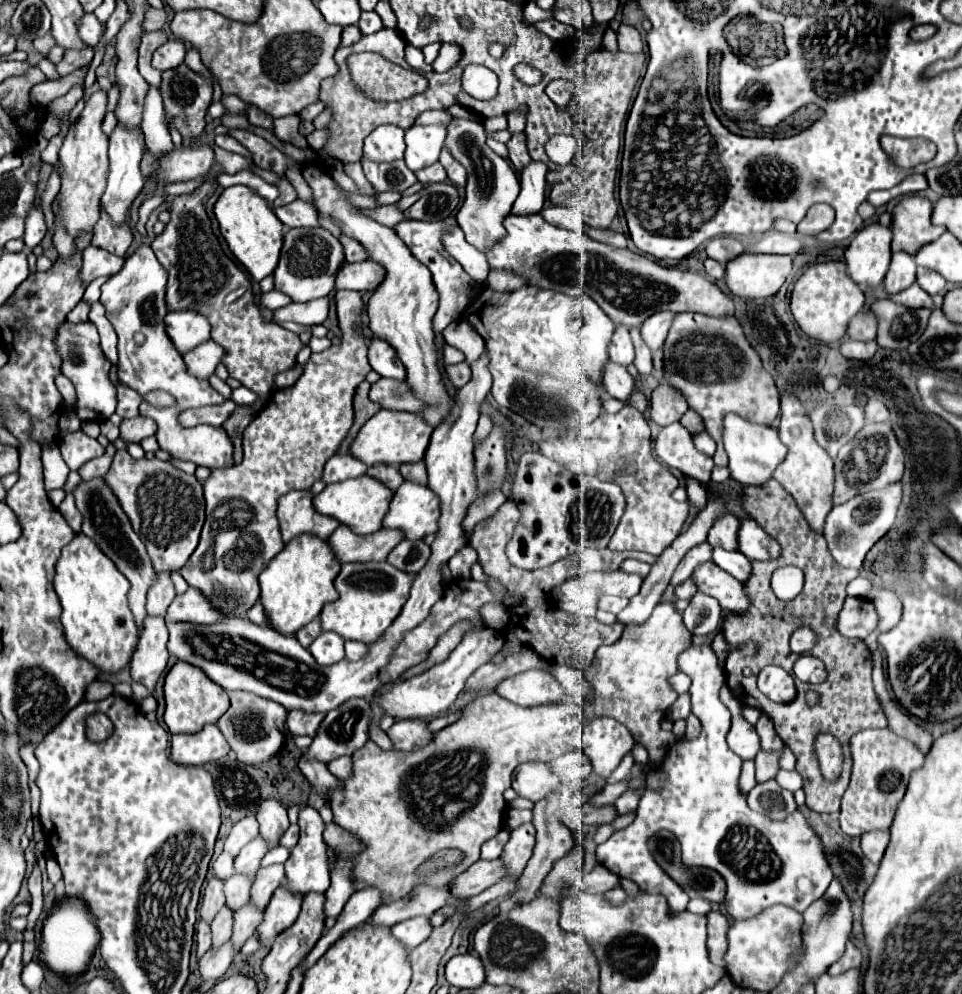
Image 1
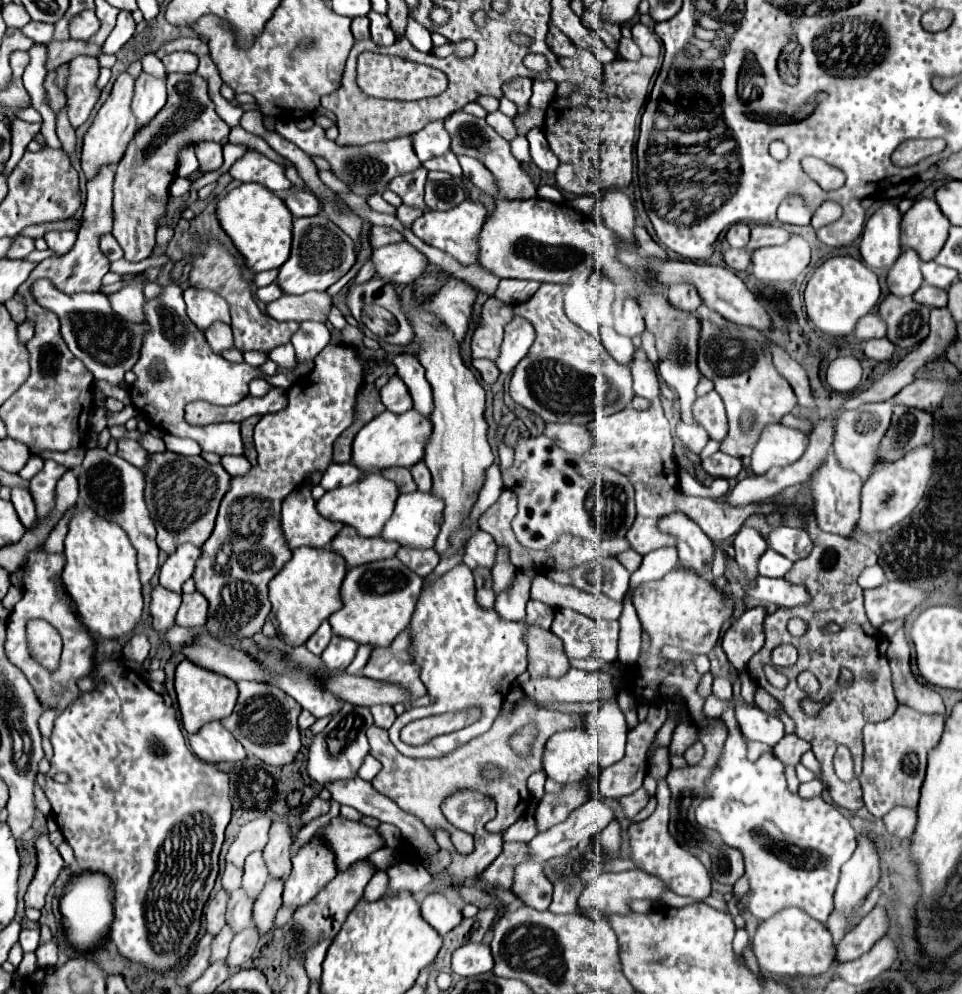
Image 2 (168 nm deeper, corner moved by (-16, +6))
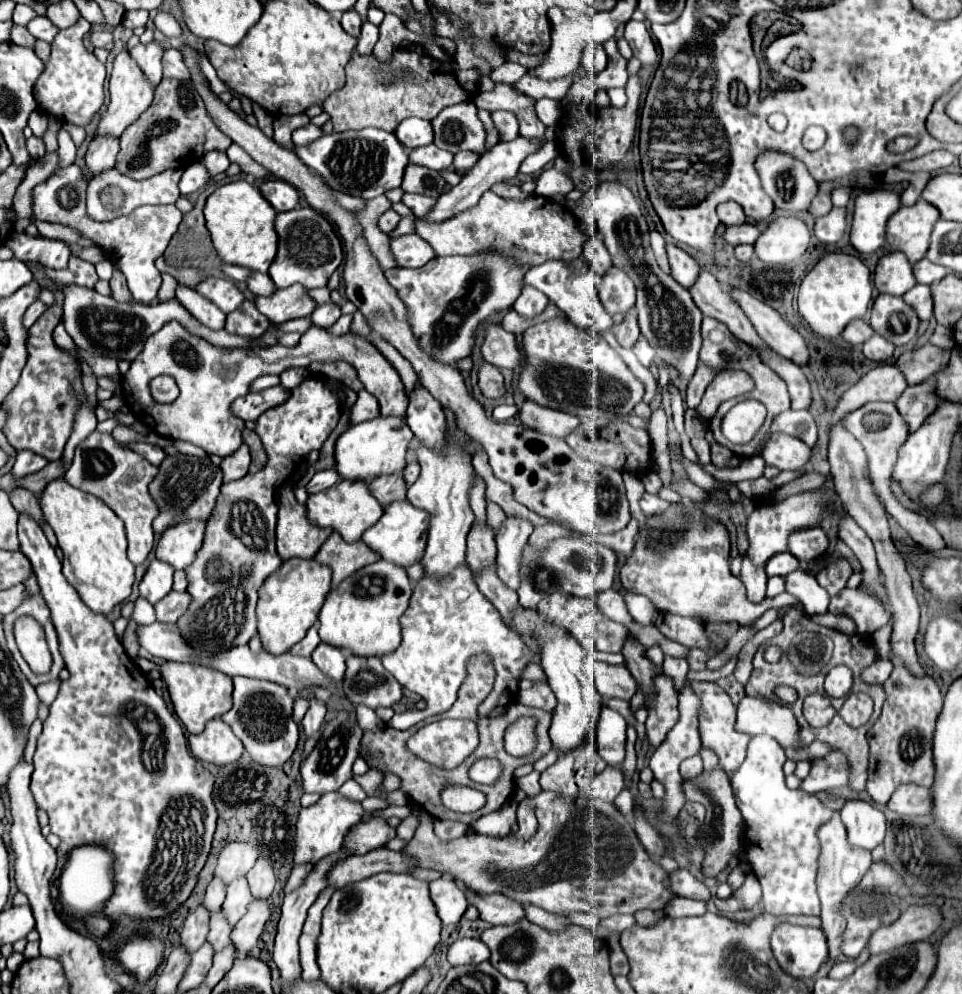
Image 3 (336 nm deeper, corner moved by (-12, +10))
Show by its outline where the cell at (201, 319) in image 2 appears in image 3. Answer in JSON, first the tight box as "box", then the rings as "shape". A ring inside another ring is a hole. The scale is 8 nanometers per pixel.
{"box":[194,277,244,313],"shape":[[[208,277],[202,283],[198,283],[198,287],[194,291],[200,293],[210,303],[214,303],[216,307],[220,307],[224,313],[234,311],[244,301],[244,295],[236,289],[236,285],[226,279]]]}

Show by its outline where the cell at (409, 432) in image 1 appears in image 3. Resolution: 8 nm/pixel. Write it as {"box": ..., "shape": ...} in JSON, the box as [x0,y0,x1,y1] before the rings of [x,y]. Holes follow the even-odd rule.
{"box":[336,415,412,481],"shape":[[[378,415],[376,419],[352,425],[336,441],[336,469],[340,471],[342,479],[350,481],[370,481],[376,475],[400,473],[406,467],[406,451],[412,437],[412,429],[402,417]]]}

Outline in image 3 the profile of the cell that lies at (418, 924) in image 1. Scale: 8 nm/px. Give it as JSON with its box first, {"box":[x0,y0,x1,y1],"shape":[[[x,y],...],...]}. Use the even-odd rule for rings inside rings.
{"box":[430,877,468,925],"shape":[[[440,877],[430,883],[430,899],[442,925],[458,923],[468,907],[464,891],[458,889],[458,885],[450,877]]]}

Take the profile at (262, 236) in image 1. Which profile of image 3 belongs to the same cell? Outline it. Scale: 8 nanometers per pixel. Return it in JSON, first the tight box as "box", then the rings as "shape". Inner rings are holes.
{"box":[204,179,278,273],"shape":[[[246,179],[218,187],[208,197],[204,207],[206,227],[212,235],[212,243],[218,255],[222,257],[222,261],[230,265],[244,265],[250,271],[260,271],[260,273],[266,273],[276,257],[276,245],[278,245],[278,235],[274,229],[276,215],[278,213],[264,199],[260,189],[248,183]]]}

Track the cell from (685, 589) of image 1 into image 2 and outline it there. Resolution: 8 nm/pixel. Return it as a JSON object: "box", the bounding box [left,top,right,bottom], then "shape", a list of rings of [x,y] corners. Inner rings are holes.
{"box":[658,513,714,577],"shape":[[[684,513],[666,515],[664,519],[660,519],[658,527],[664,533],[674,535],[680,565],[684,565],[704,577],[710,577],[714,543],[704,535],[704,531],[688,515],[684,515]]]}

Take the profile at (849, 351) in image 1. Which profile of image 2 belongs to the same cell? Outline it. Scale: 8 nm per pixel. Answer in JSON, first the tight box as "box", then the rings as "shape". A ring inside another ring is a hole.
{"box":[862,337,894,361],"shape":[[[882,337],[882,339],[870,339],[870,341],[862,343],[862,351],[870,359],[888,361],[892,357],[892,353],[894,353],[894,345],[886,337]]]}

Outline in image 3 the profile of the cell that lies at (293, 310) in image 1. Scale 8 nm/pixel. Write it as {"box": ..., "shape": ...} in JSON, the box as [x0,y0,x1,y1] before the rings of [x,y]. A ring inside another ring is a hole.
{"box":[256,285,318,325],"shape":[[[292,285],[288,289],[276,289],[270,297],[256,297],[256,307],[272,323],[280,325],[290,319],[310,317],[318,305],[306,287]]]}

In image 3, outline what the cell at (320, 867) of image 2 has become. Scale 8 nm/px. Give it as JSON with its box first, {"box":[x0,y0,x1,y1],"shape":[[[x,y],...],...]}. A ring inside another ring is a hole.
{"box":[294,793,364,865],"shape":[[[328,793],[318,799],[312,807],[306,807],[300,811],[298,823],[296,823],[296,837],[294,837],[294,865],[316,865],[328,855],[334,855],[342,847],[344,831],[348,831],[352,825],[360,823],[364,817],[364,809],[360,803],[348,801],[346,797],[338,793]]]}

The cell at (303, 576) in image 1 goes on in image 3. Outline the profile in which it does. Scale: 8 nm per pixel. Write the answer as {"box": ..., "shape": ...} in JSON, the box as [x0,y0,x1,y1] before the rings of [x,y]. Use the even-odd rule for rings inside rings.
{"box":[258,559,332,655],"shape":[[[288,559],[278,571],[274,571],[258,591],[258,635],[262,647],[274,655],[290,651],[312,623],[318,619],[318,613],[324,605],[324,599],[330,591],[332,569],[320,565],[316,559]]]}

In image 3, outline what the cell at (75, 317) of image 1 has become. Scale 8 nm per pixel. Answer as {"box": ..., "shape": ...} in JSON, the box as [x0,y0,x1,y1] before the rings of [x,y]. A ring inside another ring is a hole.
{"box":[176,285,226,331],"shape":[[[180,285],[176,287],[176,299],[208,329],[212,331],[220,331],[224,329],[224,321],[226,321],[226,315],[212,303],[208,303],[206,299],[200,299],[200,295],[196,295],[190,287],[186,285]]]}

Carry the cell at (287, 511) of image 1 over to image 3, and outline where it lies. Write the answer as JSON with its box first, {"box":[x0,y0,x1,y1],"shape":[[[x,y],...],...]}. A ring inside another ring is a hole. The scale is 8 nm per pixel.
{"box":[276,485,332,561],"shape":[[[286,485],[278,491],[278,525],[276,525],[276,547],[278,555],[286,561],[290,557],[312,559],[326,537],[332,533],[330,527],[312,525],[306,517],[306,507],[294,497],[294,485]]]}

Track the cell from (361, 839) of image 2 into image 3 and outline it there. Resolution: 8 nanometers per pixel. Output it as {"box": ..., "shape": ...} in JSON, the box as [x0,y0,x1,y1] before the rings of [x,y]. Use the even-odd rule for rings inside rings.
{"box":[342,817,396,855],"shape":[[[372,817],[370,821],[362,821],[362,823],[354,825],[344,835],[342,847],[350,855],[364,855],[364,853],[368,853],[372,849],[384,847],[394,837],[396,837],[396,829],[388,827],[388,823],[384,819]]]}

